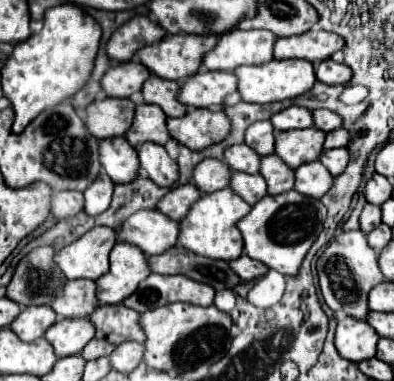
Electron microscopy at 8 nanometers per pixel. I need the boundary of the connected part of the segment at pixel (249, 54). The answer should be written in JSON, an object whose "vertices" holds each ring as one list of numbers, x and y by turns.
{"vertices":[[230,30,220,36,214,50,204,56,208,70,232,72,242,64,266,64,274,58,274,42,278,38,270,30]]}

